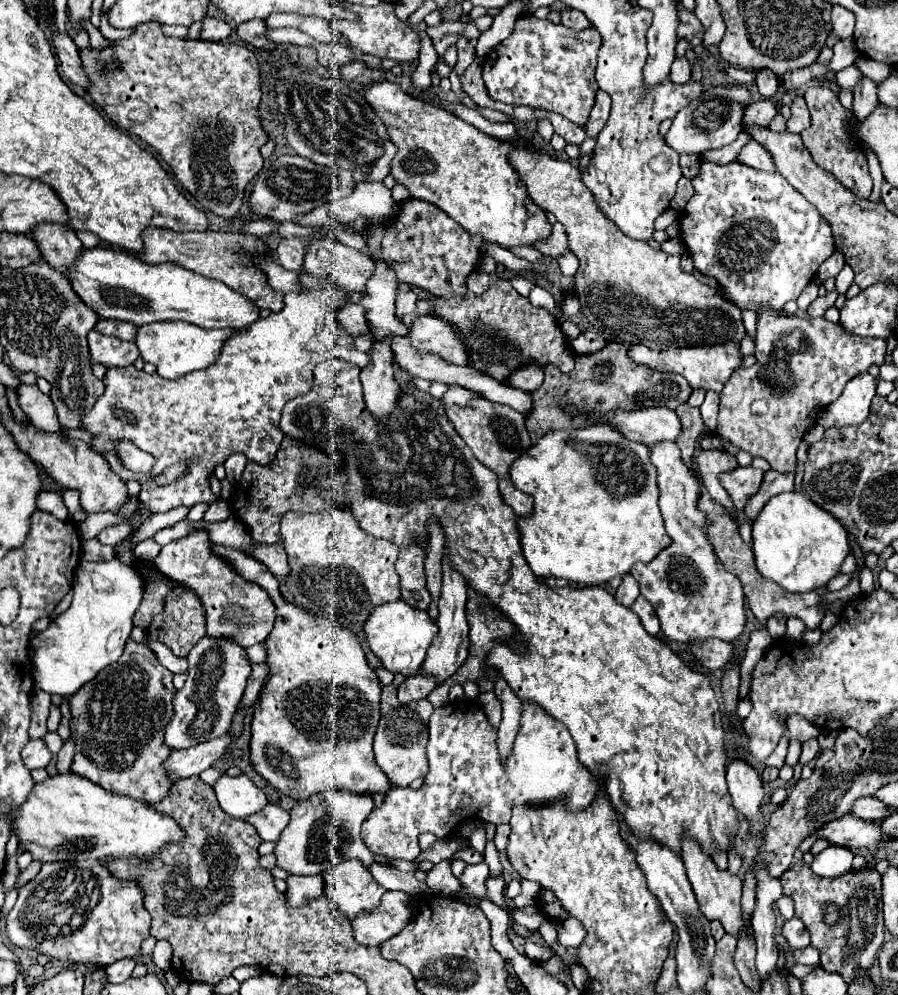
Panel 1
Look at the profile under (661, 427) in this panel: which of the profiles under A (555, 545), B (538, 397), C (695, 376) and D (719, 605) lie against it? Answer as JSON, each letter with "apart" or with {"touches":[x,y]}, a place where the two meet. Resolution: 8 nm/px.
{"A":{"touches":[623,434]},"B":{"touches":[637,409]},"C":"apart","D":{"touches":[662,441]}}

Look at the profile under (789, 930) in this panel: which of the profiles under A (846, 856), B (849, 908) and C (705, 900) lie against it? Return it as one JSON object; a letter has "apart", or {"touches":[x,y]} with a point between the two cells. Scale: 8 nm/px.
{"A":"apart","B":{"touches":[804,927]},"C":"apart"}

